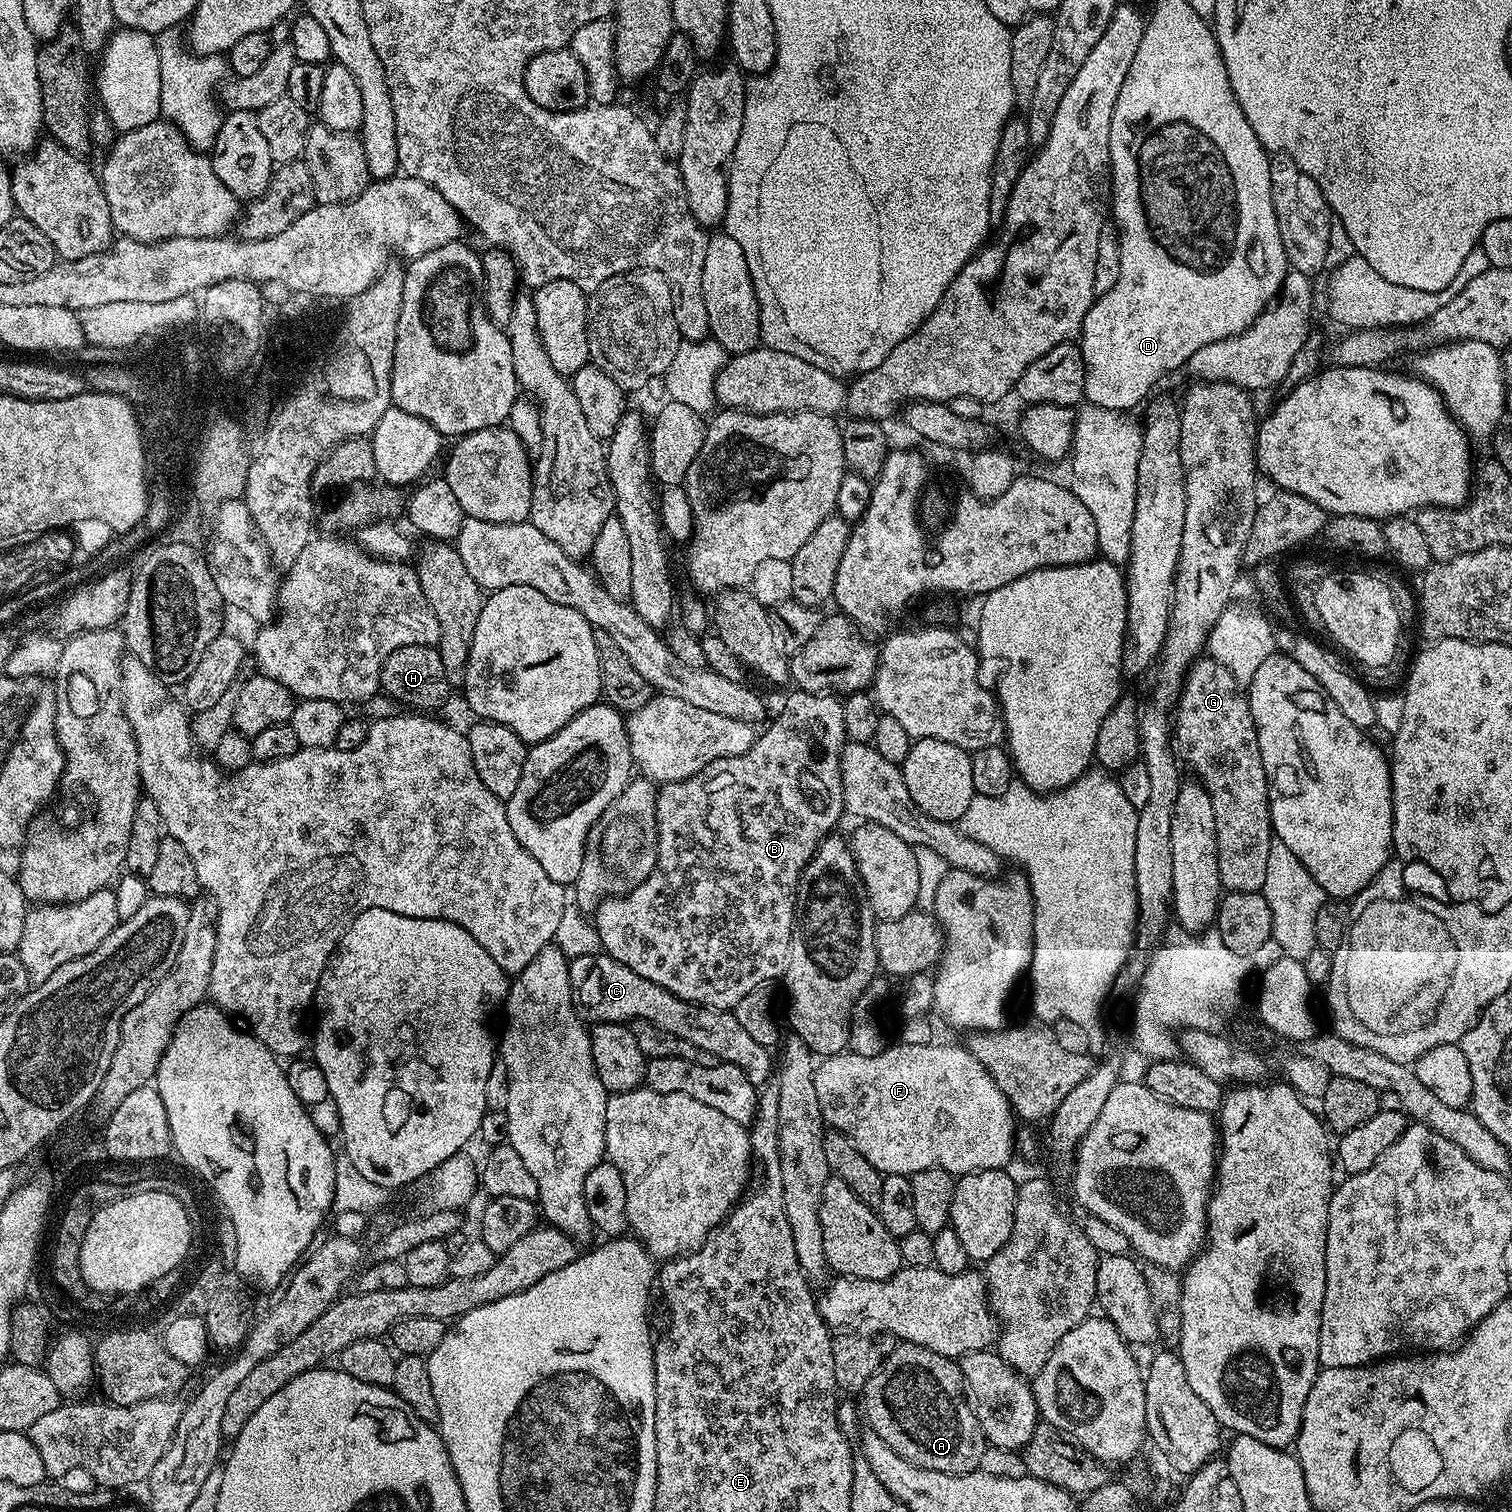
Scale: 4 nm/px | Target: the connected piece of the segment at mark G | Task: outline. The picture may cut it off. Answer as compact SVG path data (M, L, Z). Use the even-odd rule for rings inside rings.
M1197 659L1184 677L1184 687L1174 704L1174 744L1179 755L1197 772L1214 806L1218 838L1218 874L1221 889L1228 892L1259 892L1266 882L1266 857L1274 843L1272 819L1268 813L1268 779L1258 750L1258 736L1242 686L1216 660Z

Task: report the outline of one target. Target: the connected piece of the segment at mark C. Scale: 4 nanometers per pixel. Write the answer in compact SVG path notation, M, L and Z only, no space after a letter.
M603 951L572 958L568 973L576 1014L585 1025L628 1024L633 1020L645 1020L658 1026L658 1030L666 1030L666 1034L674 1034L714 1054L714 1058L718 1058L722 1064L738 1066L738 1070L742 1070L752 1084L764 1086L769 1083L768 1075L774 1072L773 1053L766 1046L758 1046L758 1042L754 1042L754 1038L750 1038L750 1034L738 1026L735 1011L686 1002L670 994L670 990L658 986L658 982L650 982L650 978L634 974L630 966L622 966L622 962Z

